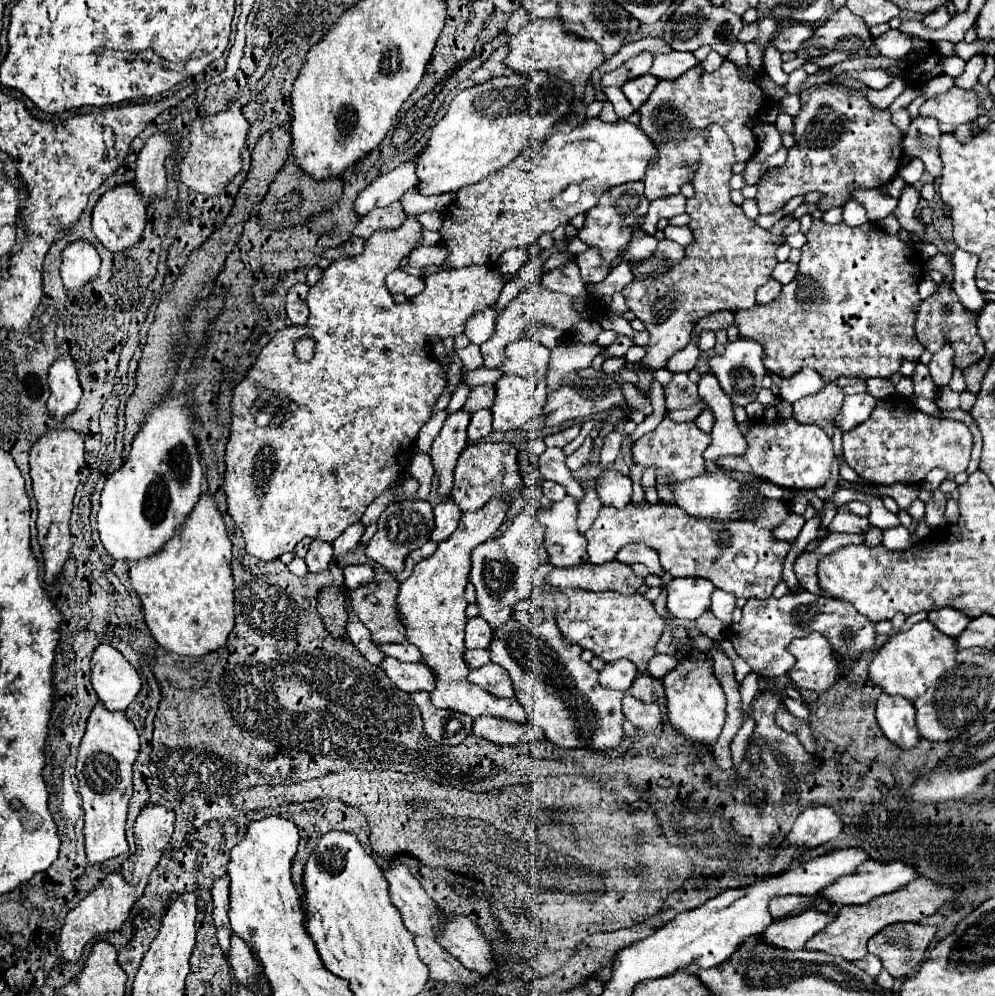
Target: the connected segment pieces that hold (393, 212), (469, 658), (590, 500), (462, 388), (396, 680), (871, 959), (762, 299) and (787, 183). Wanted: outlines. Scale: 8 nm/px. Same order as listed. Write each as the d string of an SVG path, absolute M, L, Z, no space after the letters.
M393 202L387 208L377 208L365 214L355 226L353 234L367 240L377 230L397 230L403 224L403 218L405 218L405 212L401 208L401 202Z
M465 650L465 662L471 668L479 668L479 666L485 666L491 662L491 654L489 654L489 650Z
M593 488L583 490L583 498L577 500L577 510L579 510L577 528L581 534L585 534L585 530L593 524L593 520L597 518L597 514L601 510L601 500Z
M459 380L457 386L455 386L455 392L453 392L453 396L451 396L451 402L449 402L447 410L449 410L449 412L461 410L463 404L465 404L465 400L467 400L467 396L469 396L469 386L467 386L463 380Z
M385 658L385 662L381 662L381 668L393 680L393 684L405 692L419 692L419 690L431 692L431 690L435 690L437 676L423 662L405 664L397 658Z
M867 954L863 960L857 960L855 964L857 964L861 970L865 970L869 976L877 976L877 974L881 972L881 968L883 968L883 966L881 966L881 960L877 960L873 954Z
M769 278L767 284L759 286L759 290L757 290L757 302L759 302L759 304L767 304L767 302L771 302L773 298L777 298L779 292L781 292L781 284L779 284L775 278Z
M819 84L811 86L801 92L801 110L795 116L795 146L789 150L787 162L781 166L779 174L773 178L767 178L759 184L757 192L757 204L761 214L775 212L777 208L785 206L791 196L807 194L807 192L823 192L825 198L821 200L819 208L829 210L833 206L843 206L849 200L849 188L879 188L885 182L889 182L897 170L899 160L903 154L903 132L891 122L889 108L875 108L863 90L847 88L843 84Z

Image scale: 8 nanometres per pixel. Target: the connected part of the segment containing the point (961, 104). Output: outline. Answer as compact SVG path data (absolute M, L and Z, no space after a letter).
M953 86L951 90L931 96L921 108L921 114L935 116L943 132L953 132L963 122L973 122L979 116L979 96L973 90Z

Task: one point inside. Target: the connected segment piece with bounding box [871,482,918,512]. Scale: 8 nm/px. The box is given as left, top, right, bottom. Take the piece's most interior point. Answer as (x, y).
(904, 494)

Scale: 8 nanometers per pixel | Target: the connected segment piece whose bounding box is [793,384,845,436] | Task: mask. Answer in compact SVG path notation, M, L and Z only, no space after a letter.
M827 384L821 392L805 396L793 404L793 418L799 424L817 424L825 430L827 436L833 436L833 420L841 410L843 392L837 386Z

